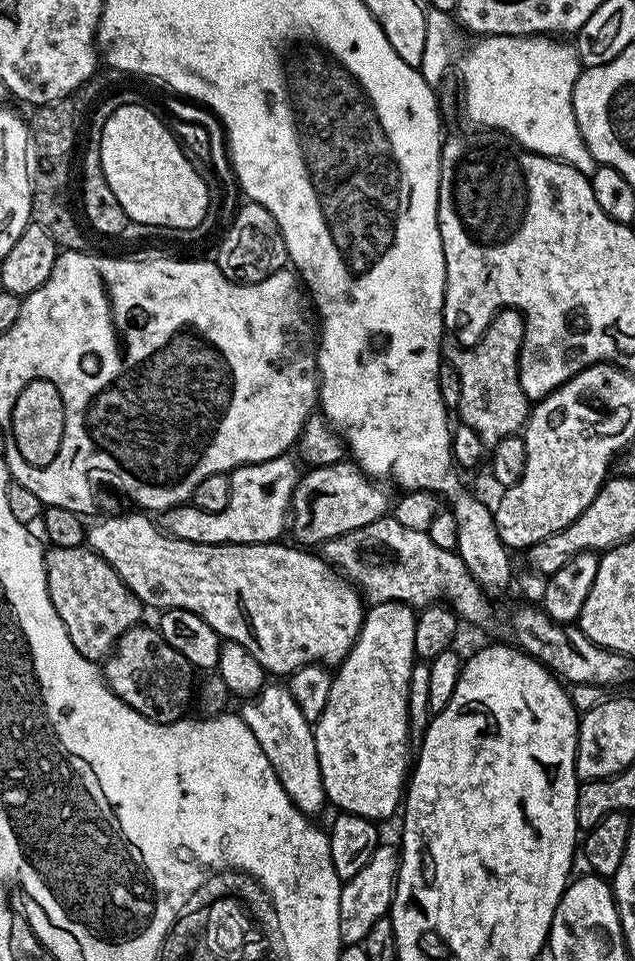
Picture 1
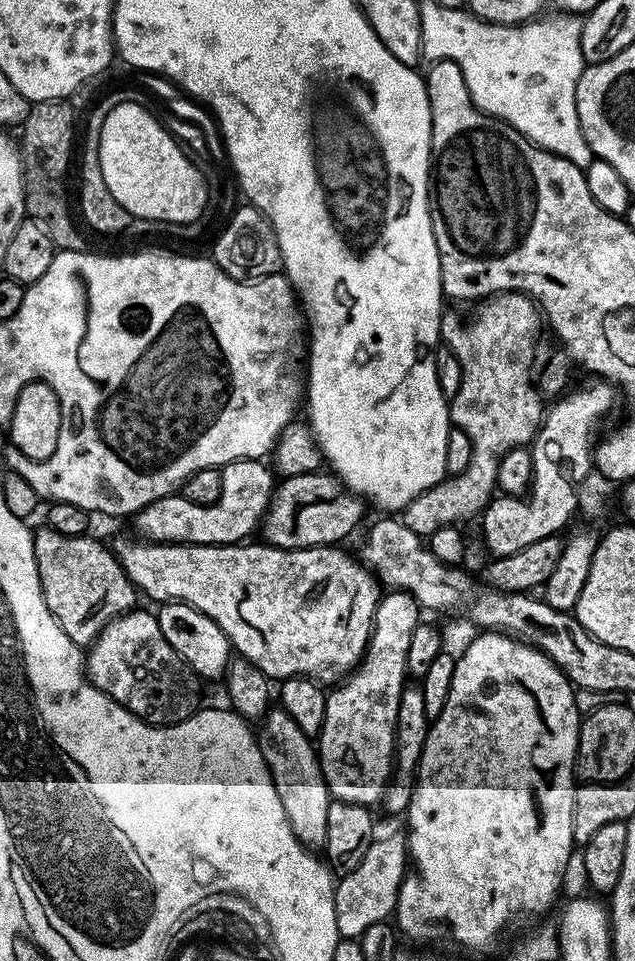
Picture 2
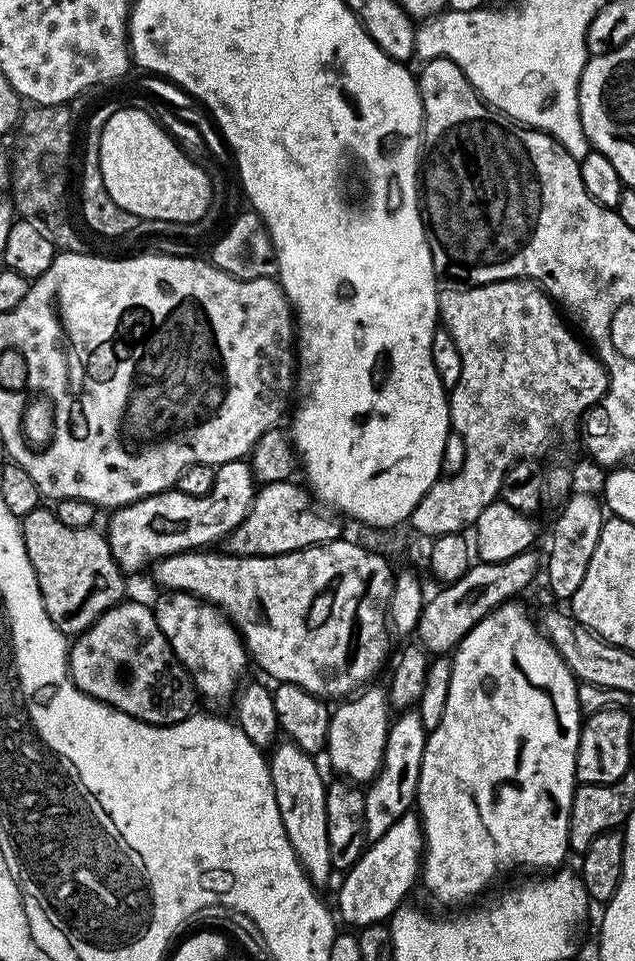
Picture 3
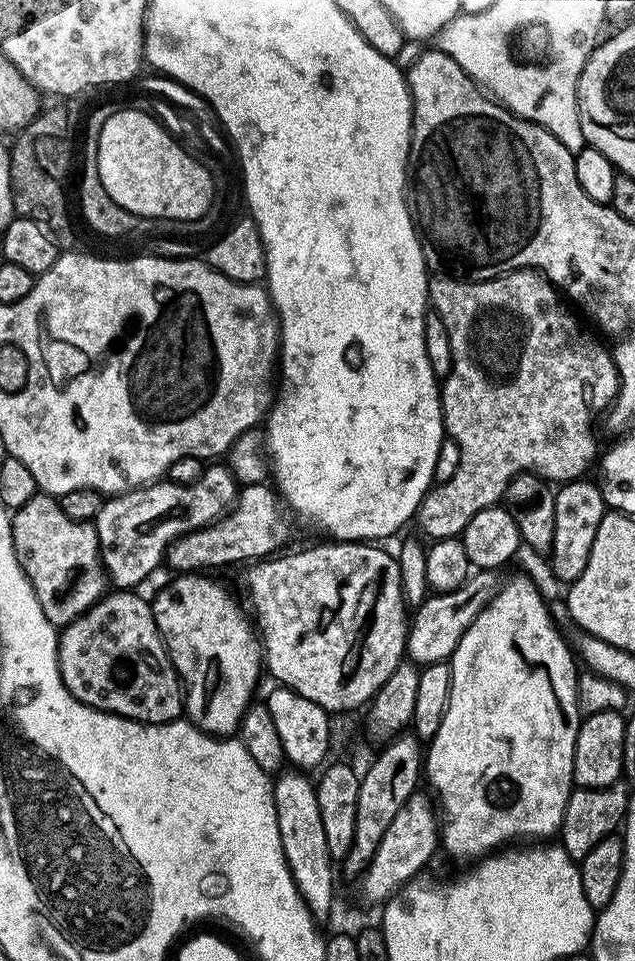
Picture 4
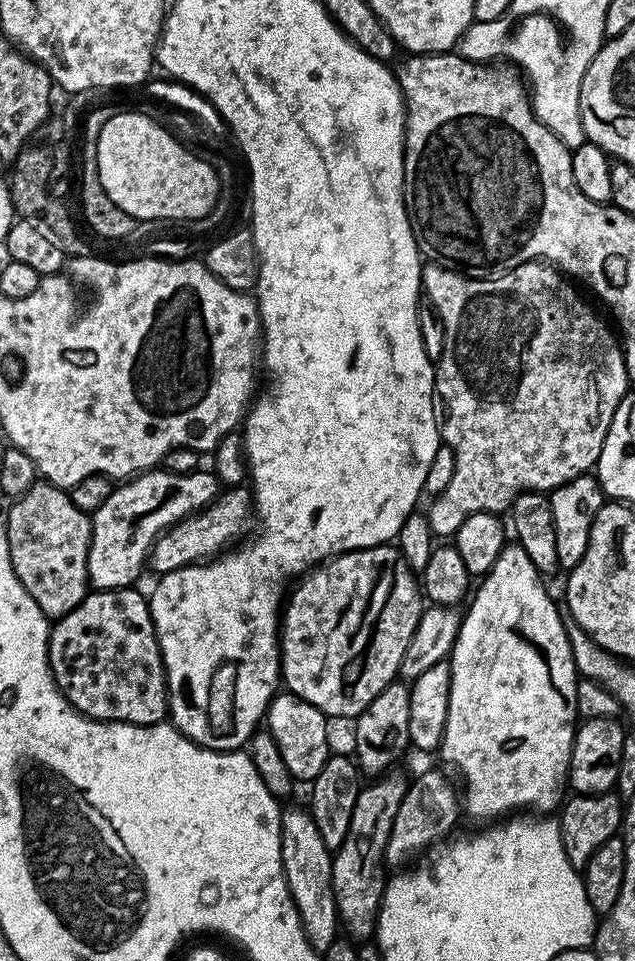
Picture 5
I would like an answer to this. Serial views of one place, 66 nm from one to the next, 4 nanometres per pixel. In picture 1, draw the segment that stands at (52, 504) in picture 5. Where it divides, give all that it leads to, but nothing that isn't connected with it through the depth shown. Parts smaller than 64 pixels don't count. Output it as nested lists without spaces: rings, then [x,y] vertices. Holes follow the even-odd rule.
[[[49,547],[44,553],[44,565],[50,602],[54,602],[62,626],[66,626],[70,642],[74,642],[74,650],[78,650],[82,658],[103,661],[116,647],[118,638],[141,623],[140,615],[146,612],[145,605],[128,589],[126,582],[118,578],[110,564],[91,548]]]

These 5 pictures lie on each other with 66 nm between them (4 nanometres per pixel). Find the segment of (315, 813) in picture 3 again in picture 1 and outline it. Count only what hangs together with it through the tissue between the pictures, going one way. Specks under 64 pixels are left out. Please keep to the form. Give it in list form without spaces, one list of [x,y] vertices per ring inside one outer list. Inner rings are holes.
[[[268,682],[257,696],[245,699],[243,704],[244,709],[239,709],[238,715],[250,726],[250,734],[258,738],[262,754],[270,758],[270,766],[274,766],[274,774],[278,774],[278,782],[282,782],[282,790],[286,790],[290,802],[305,814],[325,807],[316,733],[310,721],[302,718],[302,710],[298,710],[298,702],[294,702],[290,690],[283,683]]]

